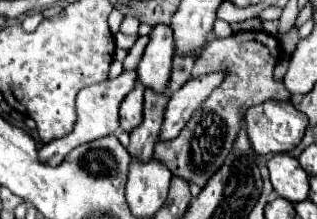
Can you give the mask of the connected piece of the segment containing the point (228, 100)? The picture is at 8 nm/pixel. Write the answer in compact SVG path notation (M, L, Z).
M239 31L227 39L211 39L201 53L201 59L195 61L190 79L203 74L223 71L223 83L205 99L185 129L171 141L159 141L155 145L153 159L161 161L175 177L185 179L187 183L197 183L199 187L221 169L225 157L229 155L233 141L237 139L243 115L249 107L263 101L291 99L291 93L285 89L283 81L273 79L273 69L279 61L279 41L265 31Z

